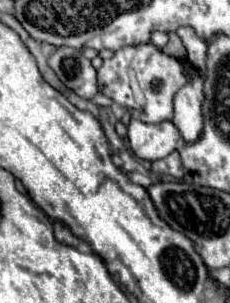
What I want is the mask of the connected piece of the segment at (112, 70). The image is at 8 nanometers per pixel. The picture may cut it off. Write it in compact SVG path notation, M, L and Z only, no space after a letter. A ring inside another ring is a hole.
M148 43L124 47L116 51L112 59L106 59L104 65L98 69L98 87L112 101L120 103L122 107L128 107L128 113L134 119L140 119L144 123L162 123L172 119L172 99L178 93L178 89L184 87L188 81L192 81L196 75L200 75L202 79L206 77L198 69L192 67L188 69L180 59L170 57L160 49L156 49L152 43ZM154 79L162 81L160 91L152 89Z

